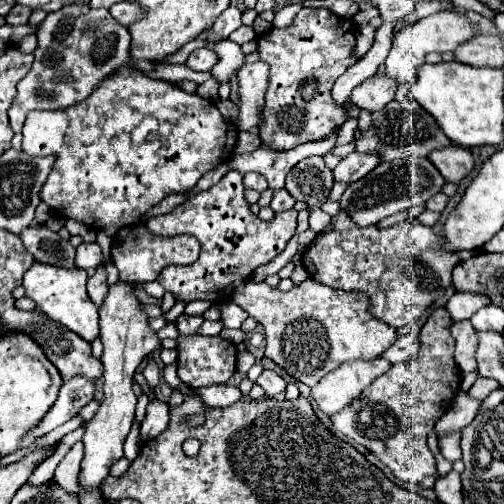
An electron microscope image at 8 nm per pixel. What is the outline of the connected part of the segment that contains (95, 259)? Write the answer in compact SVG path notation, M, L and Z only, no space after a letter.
M82 242L78 246L78 252L76 252L76 264L78 264L78 268L84 268L84 270L96 268L98 264L102 264L102 250L100 250L100 246L96 242L92 242L92 244Z

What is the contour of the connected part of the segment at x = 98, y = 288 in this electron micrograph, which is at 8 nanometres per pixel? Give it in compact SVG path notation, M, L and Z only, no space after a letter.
M102 266L96 268L96 274L88 278L88 294L90 298L100 306L102 304L102 298L106 298L106 270Z

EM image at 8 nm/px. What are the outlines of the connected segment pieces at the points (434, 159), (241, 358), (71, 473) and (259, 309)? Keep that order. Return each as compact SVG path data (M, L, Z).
M462 146L434 150L428 158L440 170L440 174L446 178L446 182L452 182L452 184L460 184L474 168L474 158L472 158L470 150L462 148Z
M243 351L237 355L237 370L247 373L249 369L255 364L255 357L249 351Z
M76 442L70 452L62 458L62 462L58 464L54 478L58 484L62 484L62 488L66 488L68 492L74 492L78 496L78 486L76 486L76 478L78 478L78 468L80 468L80 460L82 460L82 452L84 452L84 444Z
M248 280L234 292L234 302L244 308L254 320L258 320L266 330L266 356L274 360L282 370L286 370L292 378L298 382L304 382L308 386L316 386L322 376L326 376L330 370L338 368L340 364L348 360L372 360L378 358L386 348L390 348L396 340L396 330L388 324L382 324L376 320L370 312L370 300L364 292L346 292L336 290L326 284L320 284L316 280L304 280L300 286L294 286L288 292L280 292L266 282L252 282Z

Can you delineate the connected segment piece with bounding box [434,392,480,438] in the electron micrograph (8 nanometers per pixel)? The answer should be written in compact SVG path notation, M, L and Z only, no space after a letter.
M460 392L450 410L438 420L438 424L434 426L436 436L446 436L446 434L454 434L454 432L462 432L476 416L476 410L480 406L480 400L472 400L466 392Z

